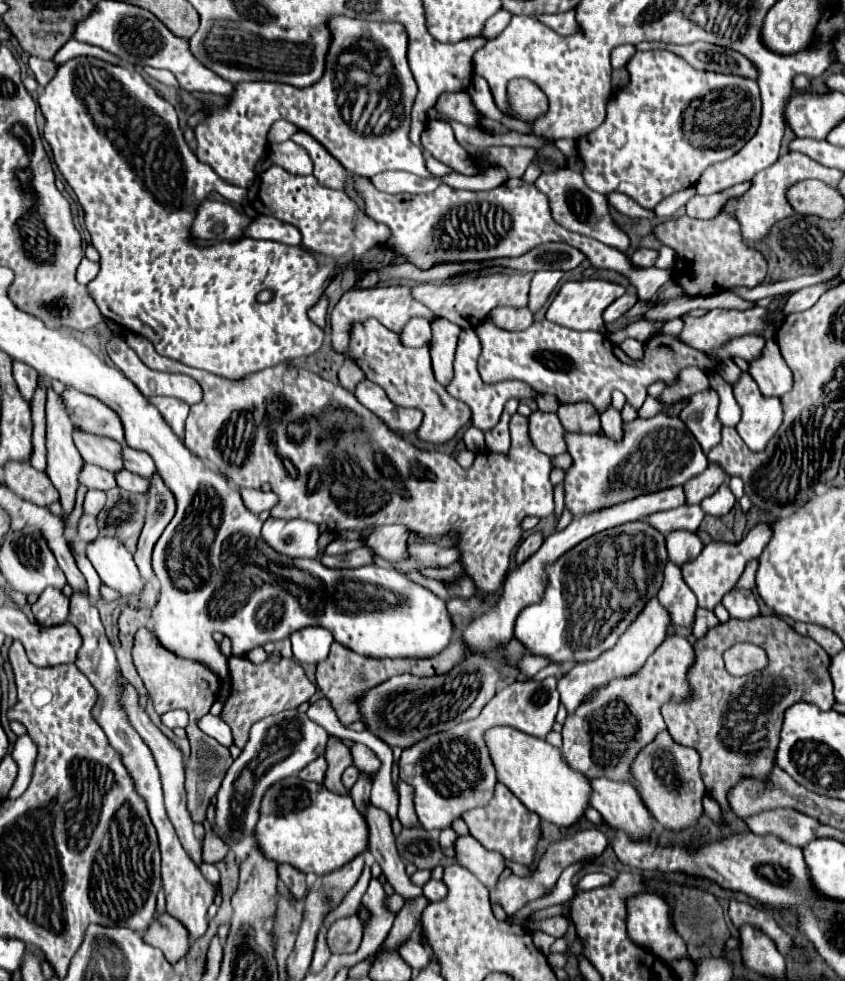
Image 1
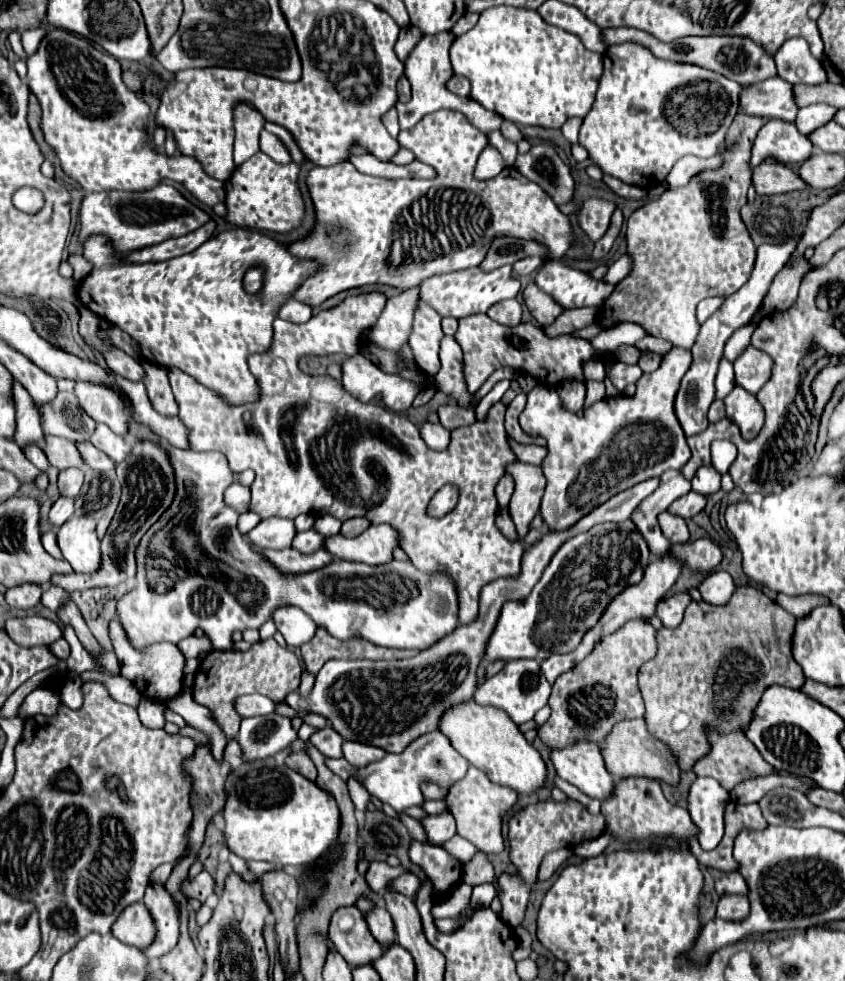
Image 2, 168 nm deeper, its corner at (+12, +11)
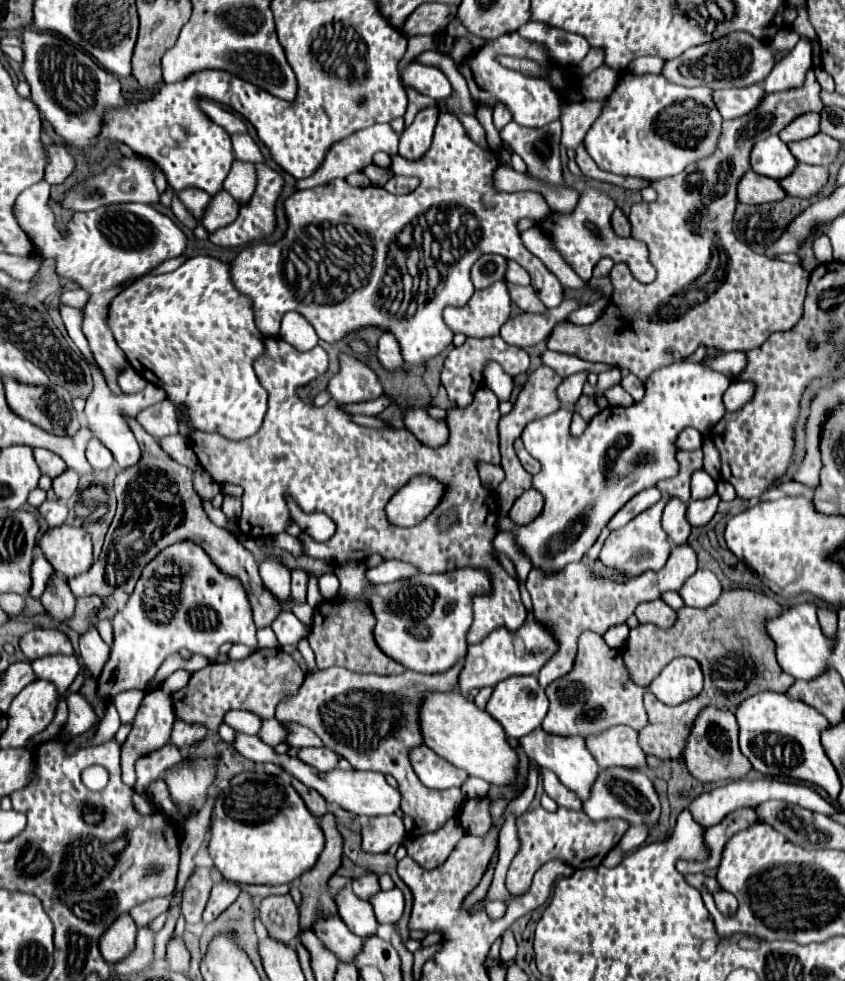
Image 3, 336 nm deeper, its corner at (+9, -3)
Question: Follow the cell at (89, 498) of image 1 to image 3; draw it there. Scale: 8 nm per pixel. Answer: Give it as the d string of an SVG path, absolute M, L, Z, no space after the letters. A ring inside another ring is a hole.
M68 468L64 474L54 478L52 488L60 500L70 500L74 494L78 494L78 480L80 480L80 476Z

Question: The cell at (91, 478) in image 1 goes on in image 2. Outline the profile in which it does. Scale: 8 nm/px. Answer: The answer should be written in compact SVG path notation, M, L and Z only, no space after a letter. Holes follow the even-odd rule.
M45 436L45 444L43 444L43 452L49 460L51 466L65 470L65 468L83 468L85 462L81 460L75 444L67 438L59 438L59 436Z

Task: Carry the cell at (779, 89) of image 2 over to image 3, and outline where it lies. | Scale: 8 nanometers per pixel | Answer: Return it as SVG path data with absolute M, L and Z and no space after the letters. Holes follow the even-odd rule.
M748 86L748 88L730 88L730 90L716 90L714 102L724 120L740 118L742 114L750 114L760 106L766 92L762 86Z

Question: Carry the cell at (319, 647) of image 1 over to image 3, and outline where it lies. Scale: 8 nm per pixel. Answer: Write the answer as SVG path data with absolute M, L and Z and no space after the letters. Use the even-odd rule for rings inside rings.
M282 612L276 622L272 622L272 630L282 646L298 646L298 642L310 634L310 628L292 612Z

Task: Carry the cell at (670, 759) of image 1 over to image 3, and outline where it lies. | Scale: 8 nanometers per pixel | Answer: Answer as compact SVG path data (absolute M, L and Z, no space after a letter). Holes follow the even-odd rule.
M628 726L610 728L598 736L586 738L586 746L602 770L612 766L628 770L646 770L646 754L638 744L638 732Z

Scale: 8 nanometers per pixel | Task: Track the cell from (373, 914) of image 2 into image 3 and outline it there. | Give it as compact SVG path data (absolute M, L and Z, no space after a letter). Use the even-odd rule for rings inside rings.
M346 888L336 894L336 904L340 910L340 918L354 934L358 934L360 938L370 938L376 934L380 924L376 924L376 916L372 914L370 902L360 900L350 888Z

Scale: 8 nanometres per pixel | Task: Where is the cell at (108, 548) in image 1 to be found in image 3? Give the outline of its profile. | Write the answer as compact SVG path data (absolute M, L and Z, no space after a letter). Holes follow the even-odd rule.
M70 524L50 528L38 540L38 546L46 554L54 570L64 574L66 578L80 576L92 566L92 540L84 528Z

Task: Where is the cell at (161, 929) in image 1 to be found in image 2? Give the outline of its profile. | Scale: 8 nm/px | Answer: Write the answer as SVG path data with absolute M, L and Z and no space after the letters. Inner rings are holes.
M143 902L131 904L121 912L121 916L115 920L111 926L111 934L129 946L135 948L147 948L147 944L153 942L155 928L153 928L153 918L149 916L149 910L145 908Z

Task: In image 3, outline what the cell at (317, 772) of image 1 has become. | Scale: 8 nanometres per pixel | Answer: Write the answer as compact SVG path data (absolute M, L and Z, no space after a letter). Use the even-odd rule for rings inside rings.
M292 778L292 786L294 786L296 792L302 796L302 800L304 800L306 806L308 806L308 810L310 810L314 816L320 818L320 816L326 812L326 800L324 800L324 796L322 796L320 792L304 786L304 784L302 784L300 780L296 780L296 778Z

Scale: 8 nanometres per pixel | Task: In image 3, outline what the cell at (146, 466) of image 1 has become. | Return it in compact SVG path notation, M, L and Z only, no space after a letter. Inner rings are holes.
M92 438L88 442L86 458L94 466L94 470L108 470L108 468L112 468L116 464L116 460L112 458L112 452L98 438Z

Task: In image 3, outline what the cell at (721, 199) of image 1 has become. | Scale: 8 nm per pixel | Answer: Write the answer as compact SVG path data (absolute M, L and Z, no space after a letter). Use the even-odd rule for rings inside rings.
M768 136L752 148L750 164L756 174L782 180L796 168L796 158L788 150L788 144L780 140L780 136Z

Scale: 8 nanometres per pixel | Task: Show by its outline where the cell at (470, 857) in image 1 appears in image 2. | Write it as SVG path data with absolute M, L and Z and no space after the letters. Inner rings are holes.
M449 810L437 814L437 816L425 816L421 818L421 824L425 826L427 842L433 846L440 846L451 839L456 833L456 822Z

